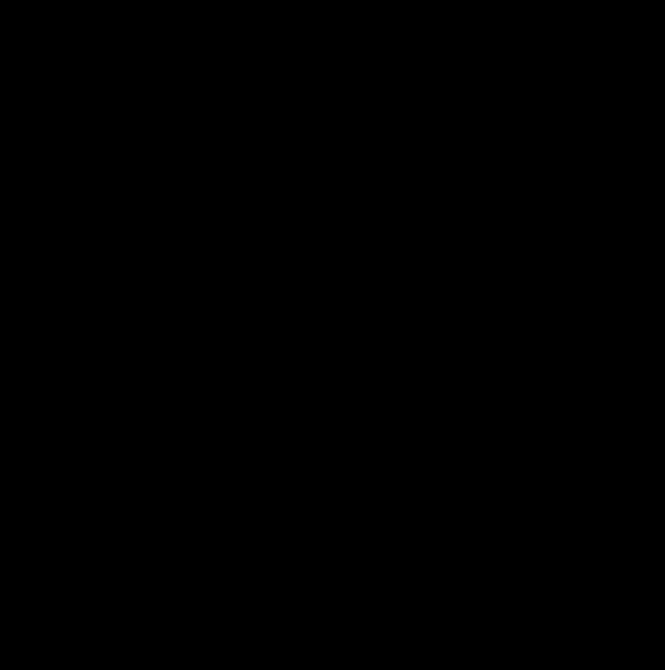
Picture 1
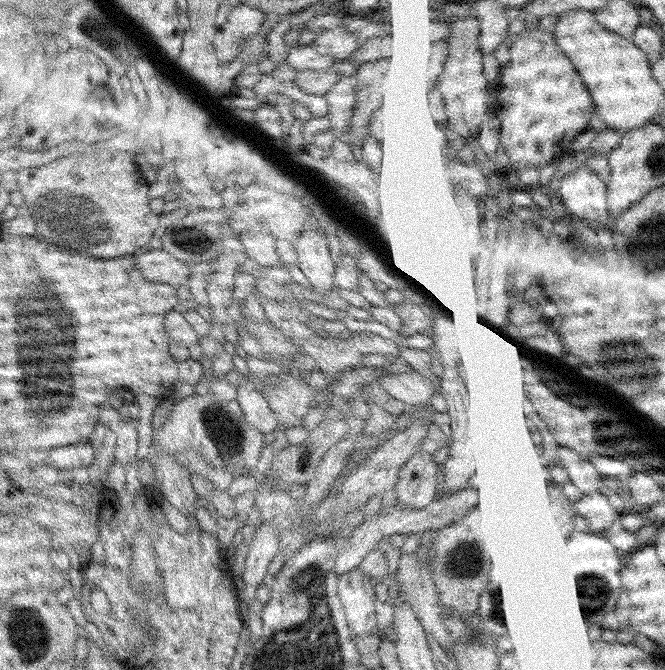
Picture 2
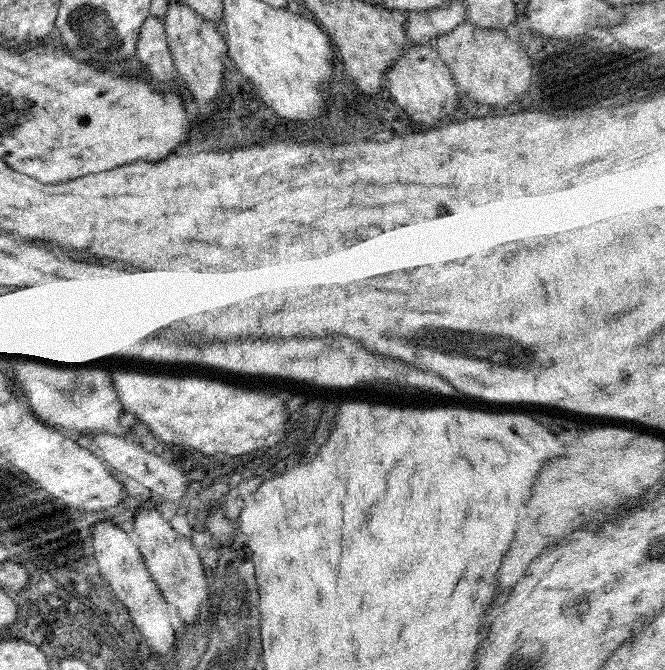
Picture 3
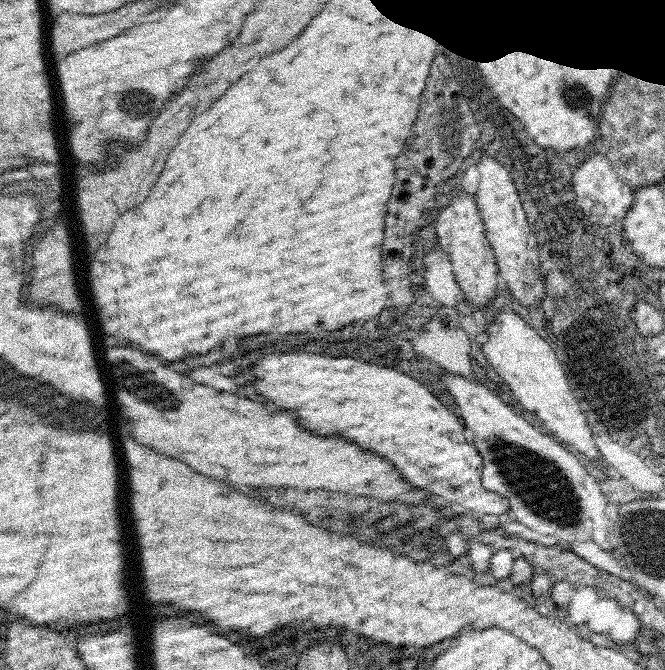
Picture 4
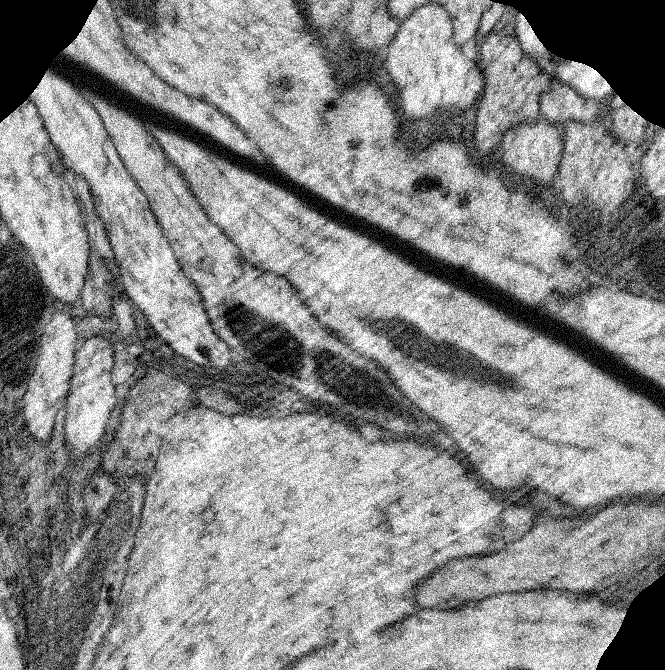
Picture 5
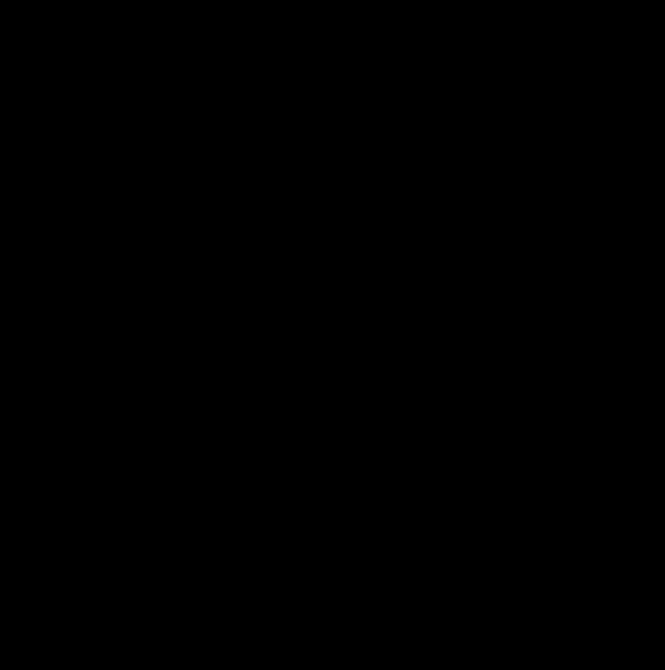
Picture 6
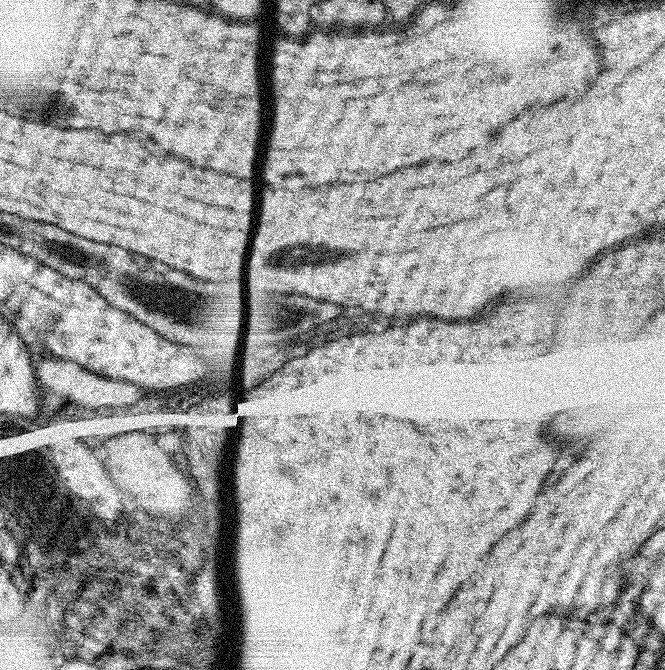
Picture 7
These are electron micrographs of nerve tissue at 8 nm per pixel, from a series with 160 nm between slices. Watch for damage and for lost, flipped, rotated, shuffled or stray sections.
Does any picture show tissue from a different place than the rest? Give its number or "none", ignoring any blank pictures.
2

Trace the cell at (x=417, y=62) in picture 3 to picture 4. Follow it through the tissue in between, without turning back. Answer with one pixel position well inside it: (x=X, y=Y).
(x=118, y=656)

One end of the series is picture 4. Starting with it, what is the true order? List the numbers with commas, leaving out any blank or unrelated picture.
4, 3, 5, 7

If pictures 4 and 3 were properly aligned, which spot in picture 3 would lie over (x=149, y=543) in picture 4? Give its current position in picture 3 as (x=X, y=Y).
(x=377, y=229)

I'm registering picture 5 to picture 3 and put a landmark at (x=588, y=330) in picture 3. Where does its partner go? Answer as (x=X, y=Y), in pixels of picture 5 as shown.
(x=627, y=401)

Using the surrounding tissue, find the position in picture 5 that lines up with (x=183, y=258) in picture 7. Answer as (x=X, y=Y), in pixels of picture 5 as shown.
(x=231, y=244)

